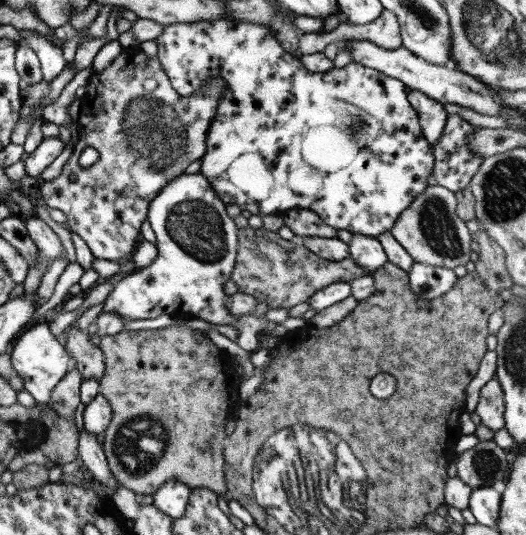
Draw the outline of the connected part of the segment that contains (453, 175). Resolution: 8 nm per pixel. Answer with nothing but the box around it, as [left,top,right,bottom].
[432,114,483,192]

